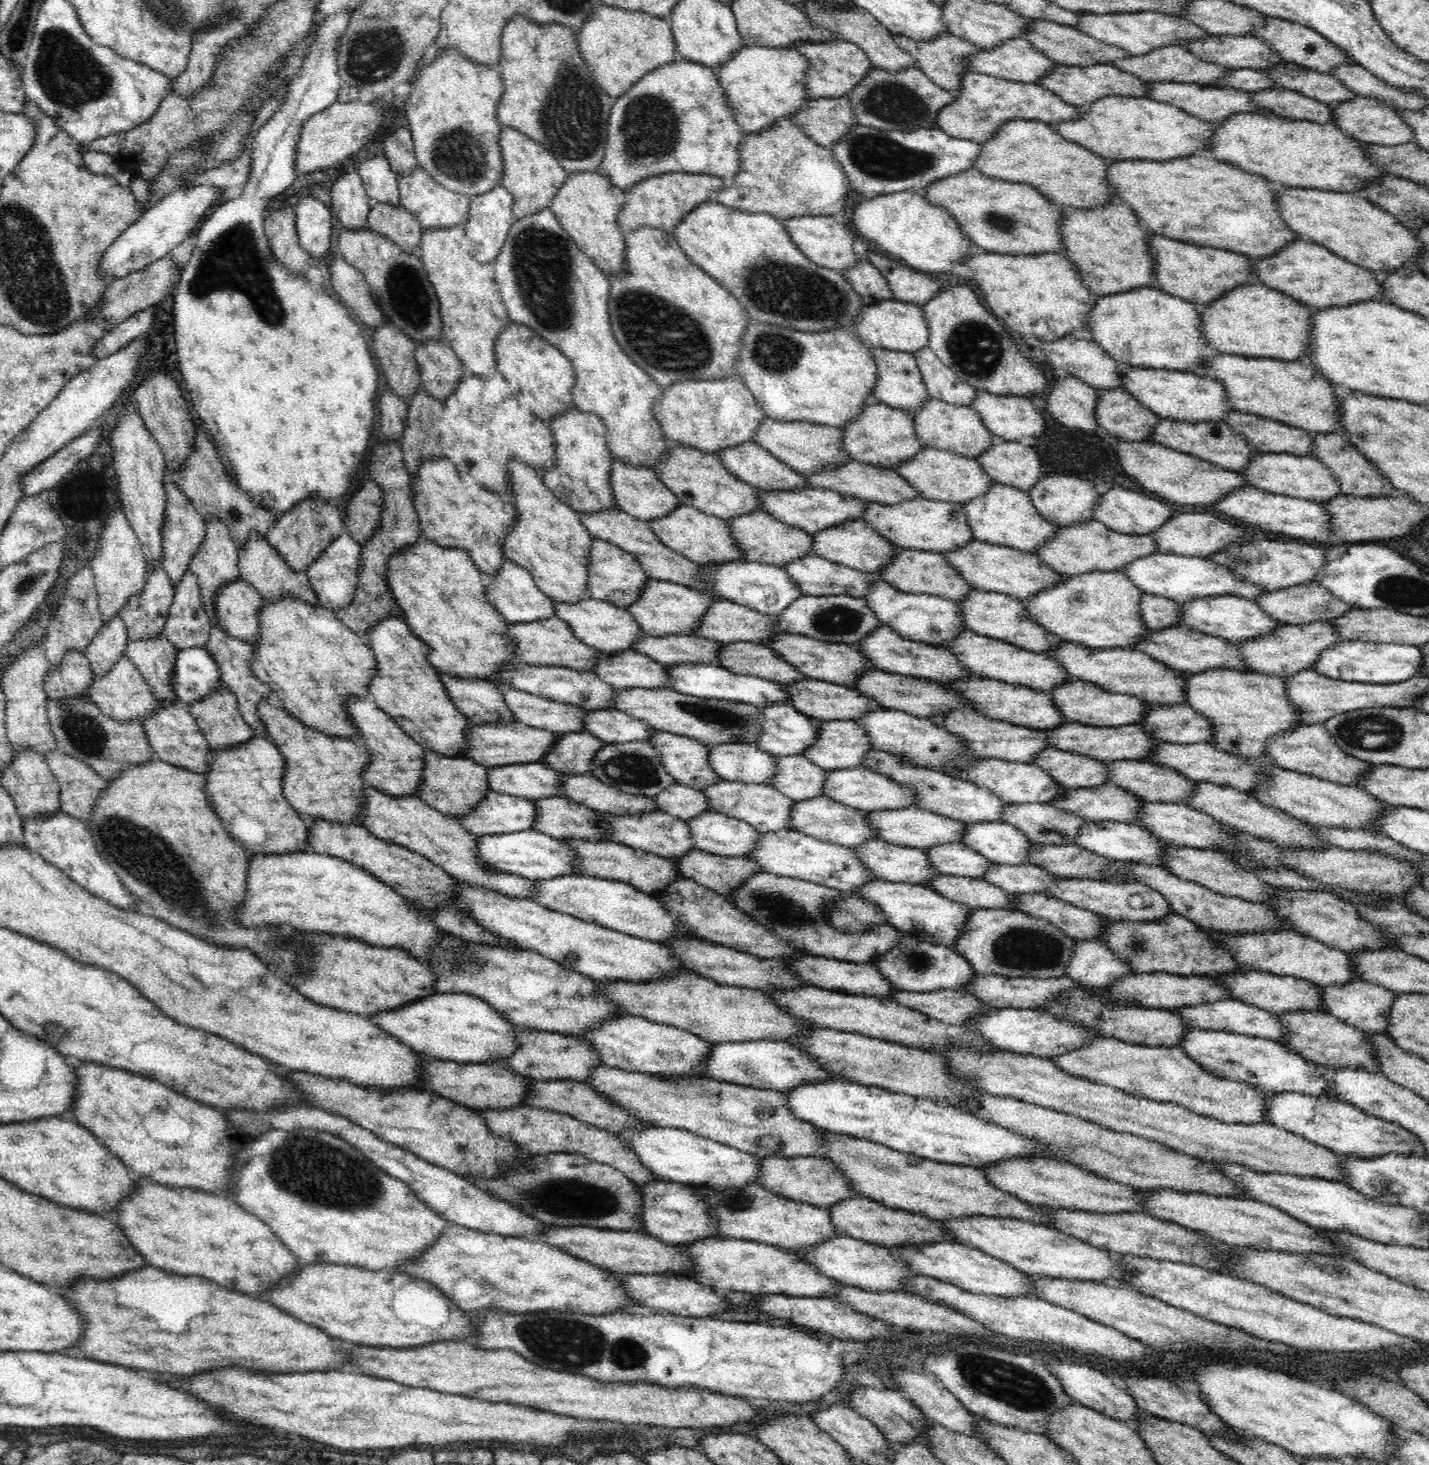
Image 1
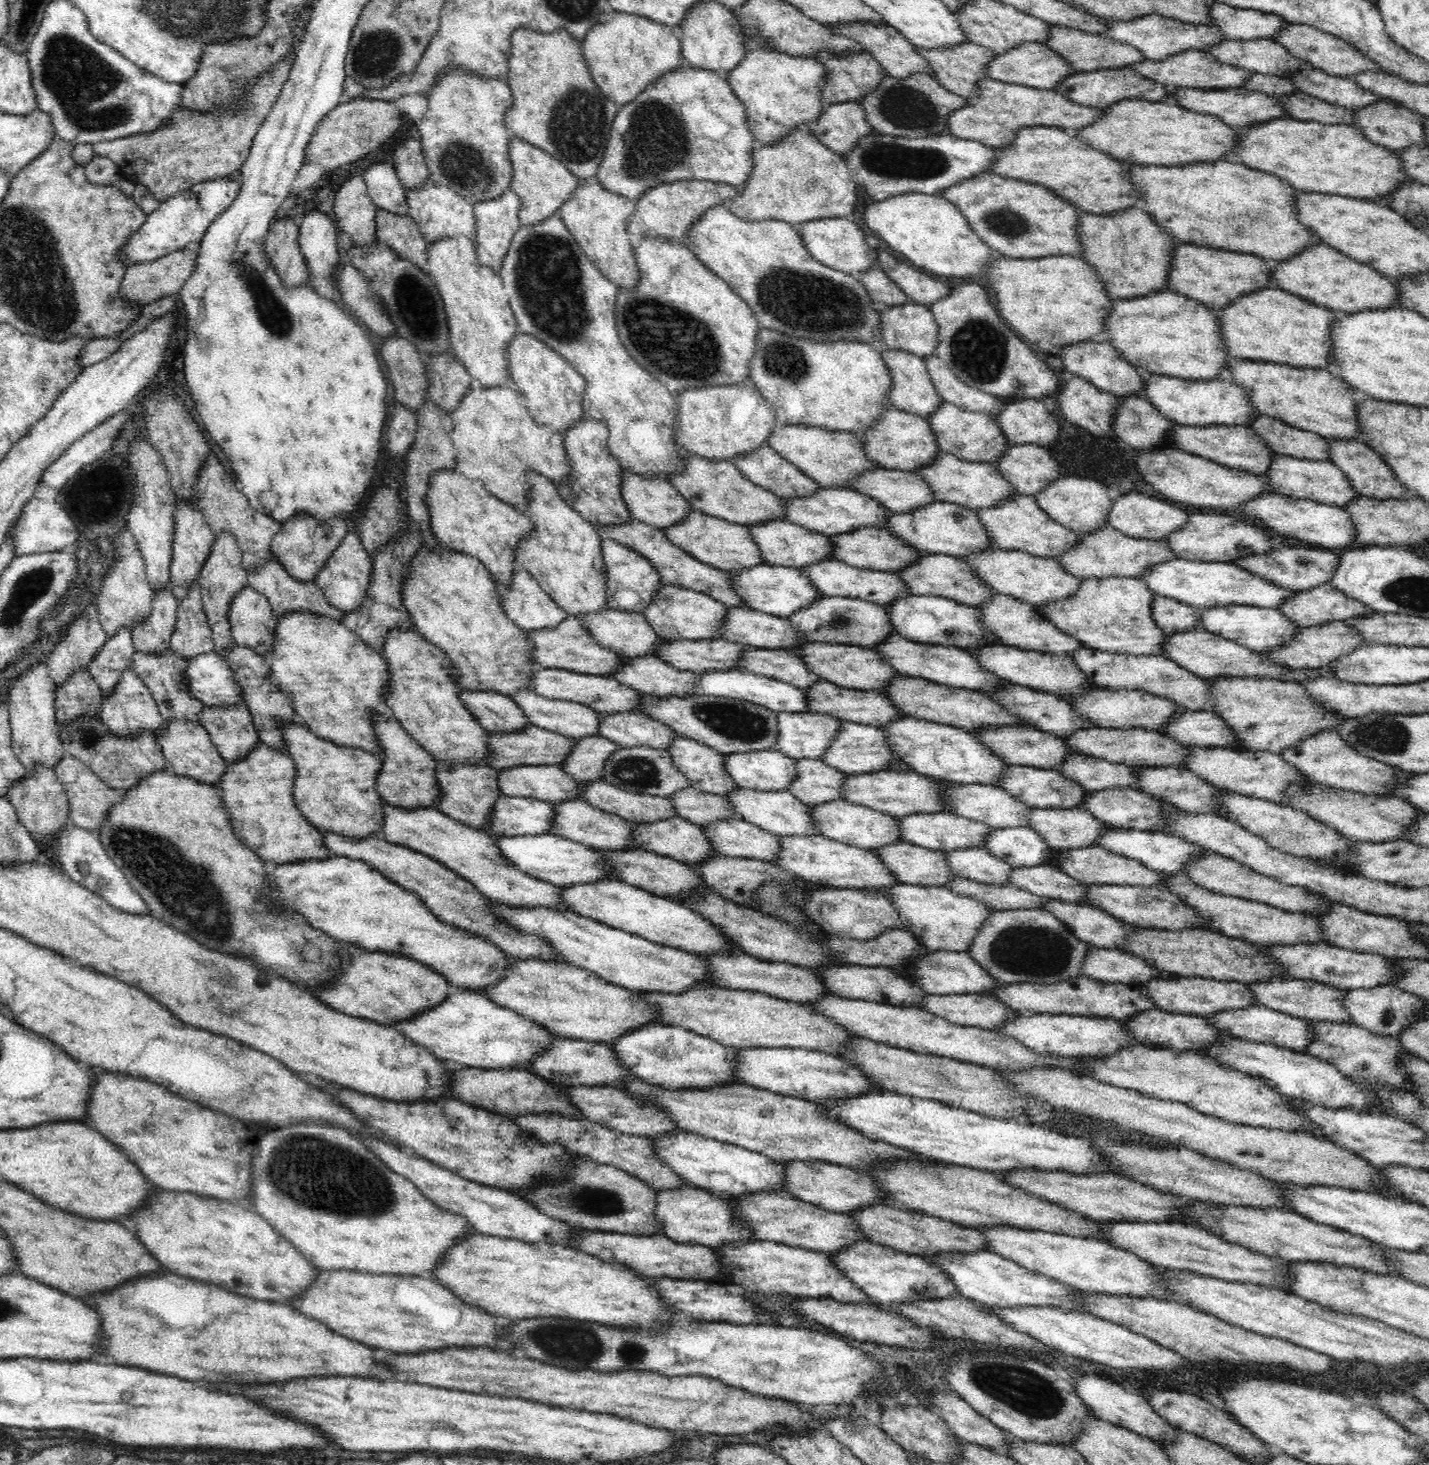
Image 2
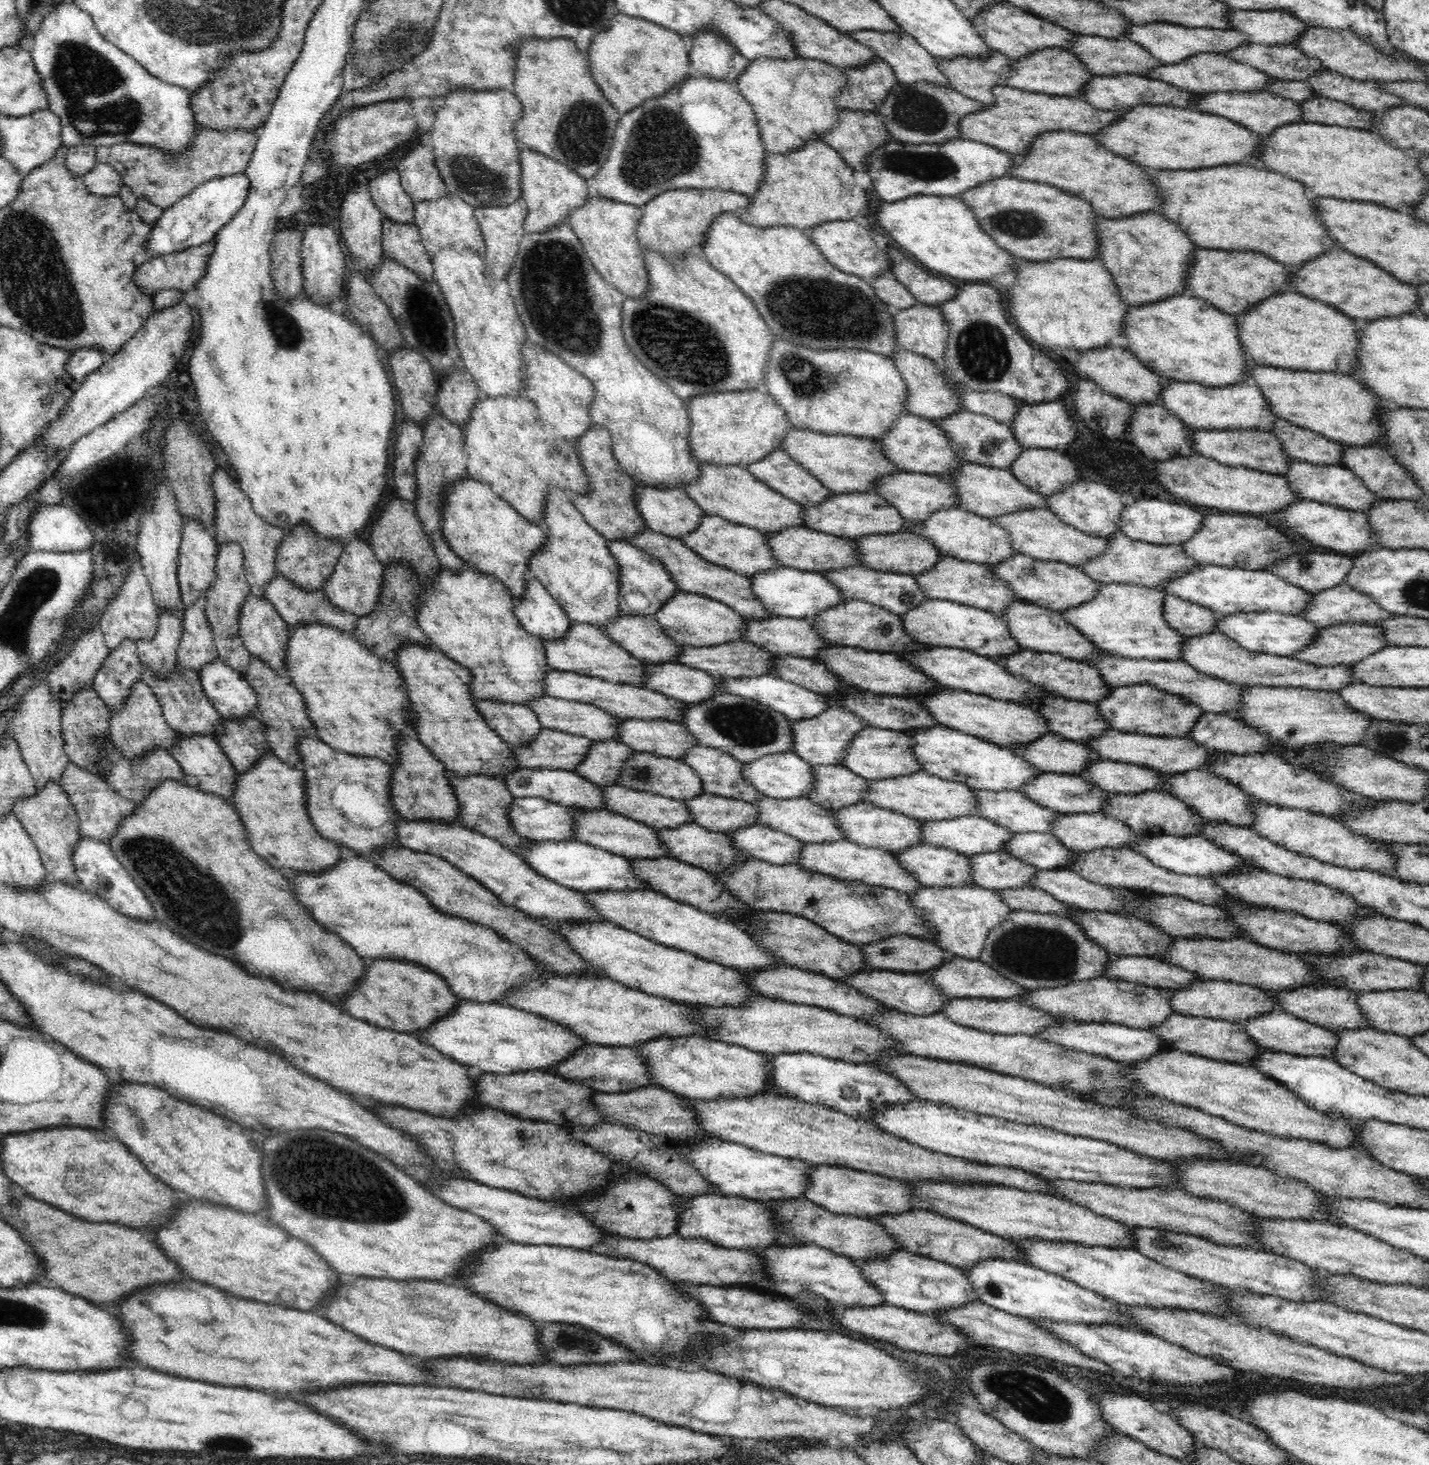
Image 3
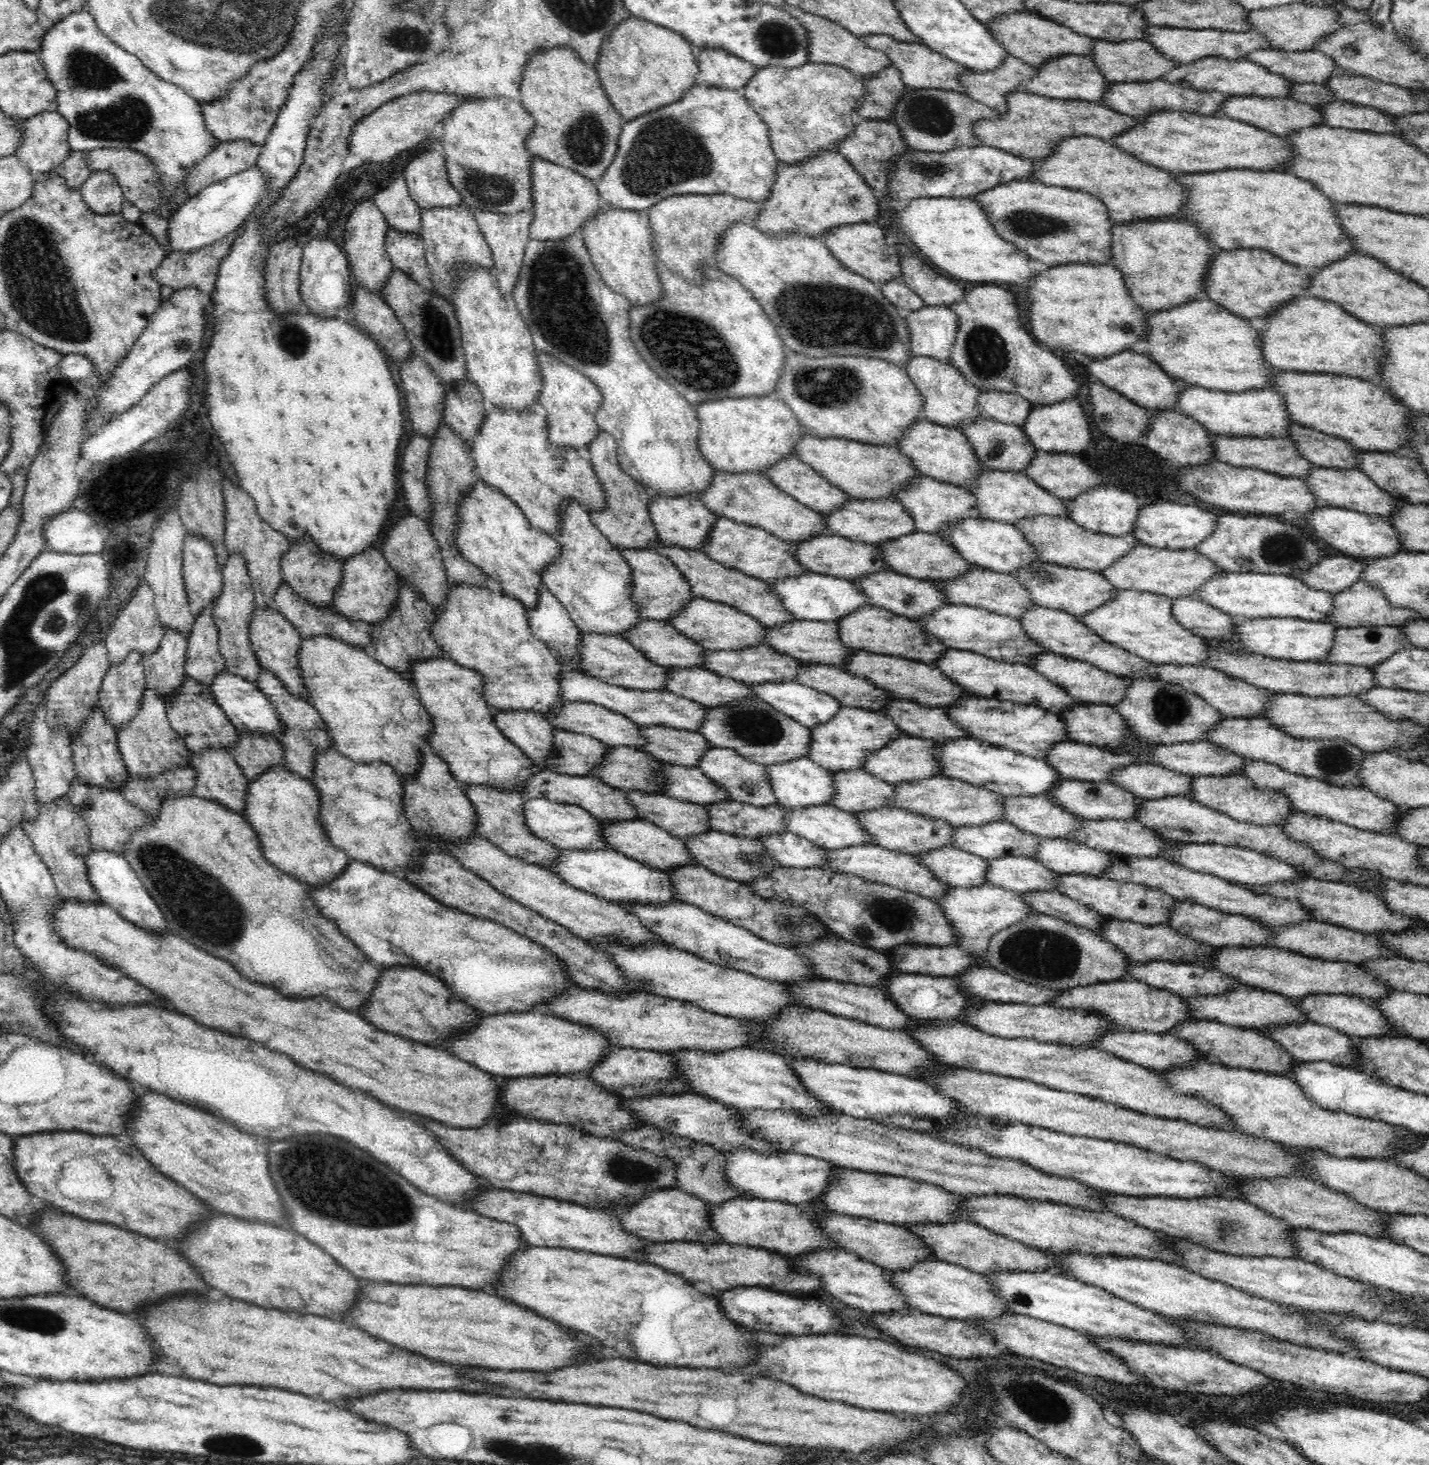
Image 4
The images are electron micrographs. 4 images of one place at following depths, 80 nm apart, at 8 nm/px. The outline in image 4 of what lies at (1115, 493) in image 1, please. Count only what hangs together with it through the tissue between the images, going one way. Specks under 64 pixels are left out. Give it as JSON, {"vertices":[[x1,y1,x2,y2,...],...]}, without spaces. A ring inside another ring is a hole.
{"vertices":[[1159,501,1152,506,1143,506,1142,512,1135,518,1130,533,1140,543,1159,549,1190,550,1213,533,1216,521,1218,521,1218,516,1199,507]]}

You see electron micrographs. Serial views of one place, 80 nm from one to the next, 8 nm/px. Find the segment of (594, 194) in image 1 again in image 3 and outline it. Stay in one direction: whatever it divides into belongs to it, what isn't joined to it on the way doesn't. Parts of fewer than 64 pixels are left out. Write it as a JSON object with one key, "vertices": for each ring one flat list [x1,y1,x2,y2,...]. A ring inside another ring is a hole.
{"vertices":[[598,195,570,211,567,218,567,223,580,239,597,271,606,282,614,285,626,297,632,298,643,297,649,287,649,276,643,261,644,247,635,233,641,216,641,207]]}

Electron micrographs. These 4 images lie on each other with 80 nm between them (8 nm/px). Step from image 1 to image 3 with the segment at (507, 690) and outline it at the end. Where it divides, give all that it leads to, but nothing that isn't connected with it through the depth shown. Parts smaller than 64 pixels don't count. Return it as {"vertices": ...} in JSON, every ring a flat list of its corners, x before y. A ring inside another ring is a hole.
{"vertices":[[550,695,534,697,527,702,527,706,537,716,544,728,560,730,564,733,584,736,592,741,616,739,619,731,620,718,608,714,605,710,592,704,586,704,580,701,564,700,554,698]]}

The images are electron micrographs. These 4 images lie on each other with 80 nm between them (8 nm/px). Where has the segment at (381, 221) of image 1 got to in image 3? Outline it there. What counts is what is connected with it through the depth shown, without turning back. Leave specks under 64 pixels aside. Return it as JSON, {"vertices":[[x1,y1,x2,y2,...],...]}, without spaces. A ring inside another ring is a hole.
{"vertices":[[382,219,382,246,385,256,418,273,426,281,433,280,433,264,415,223]]}

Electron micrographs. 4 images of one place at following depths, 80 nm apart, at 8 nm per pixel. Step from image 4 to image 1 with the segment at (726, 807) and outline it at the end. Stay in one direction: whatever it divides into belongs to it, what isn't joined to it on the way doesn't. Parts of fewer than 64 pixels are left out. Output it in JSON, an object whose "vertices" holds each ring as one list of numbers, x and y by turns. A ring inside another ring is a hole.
{"vertices":[[672,783,662,792,653,796,655,808,666,814,686,821,704,811,714,811,709,808,707,798,698,789,690,788,680,783]]}

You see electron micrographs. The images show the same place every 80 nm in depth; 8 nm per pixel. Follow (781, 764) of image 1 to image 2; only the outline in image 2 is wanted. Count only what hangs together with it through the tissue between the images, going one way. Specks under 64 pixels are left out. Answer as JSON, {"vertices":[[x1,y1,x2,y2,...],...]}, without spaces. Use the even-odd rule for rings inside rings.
{"vertices":[[795,759,796,772,795,779,787,788,790,794,793,794,798,800,808,805,819,805,831,800,842,798,842,785,845,781,846,773,824,764,820,759]]}

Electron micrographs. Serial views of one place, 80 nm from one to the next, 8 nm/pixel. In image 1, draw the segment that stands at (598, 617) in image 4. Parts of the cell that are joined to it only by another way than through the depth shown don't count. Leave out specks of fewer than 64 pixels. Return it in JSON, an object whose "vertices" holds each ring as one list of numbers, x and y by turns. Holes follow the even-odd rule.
{"vertices":[[510,459,507,462,507,473,514,492,512,502,516,508,517,519,509,528,503,542,502,552,505,558,525,568,533,576,536,586,552,600,571,603,591,597,587,590,587,564,590,558,590,543,594,538,588,532,586,525,582,524,580,514,557,500,553,492,544,484,540,472,530,465]]}

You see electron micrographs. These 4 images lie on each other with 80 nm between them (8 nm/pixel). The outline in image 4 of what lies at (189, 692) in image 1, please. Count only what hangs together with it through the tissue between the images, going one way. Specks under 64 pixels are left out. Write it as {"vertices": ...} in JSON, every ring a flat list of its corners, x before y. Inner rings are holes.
{"vertices":[[222,669,213,678,211,695,238,731,260,733,260,735,274,737,279,740,279,736,283,733,283,724,280,722,279,714,276,712,275,706,269,701,269,698,257,687,256,683,236,676,228,672,227,669]]}

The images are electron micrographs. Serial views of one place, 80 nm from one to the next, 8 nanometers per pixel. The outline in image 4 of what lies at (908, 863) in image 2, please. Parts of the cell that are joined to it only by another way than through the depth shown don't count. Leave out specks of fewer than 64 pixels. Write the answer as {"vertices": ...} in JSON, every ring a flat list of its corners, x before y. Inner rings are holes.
{"vertices":[[940,847,938,850,918,854,916,858,928,871,950,887,971,888,986,884,988,862,959,848]]}

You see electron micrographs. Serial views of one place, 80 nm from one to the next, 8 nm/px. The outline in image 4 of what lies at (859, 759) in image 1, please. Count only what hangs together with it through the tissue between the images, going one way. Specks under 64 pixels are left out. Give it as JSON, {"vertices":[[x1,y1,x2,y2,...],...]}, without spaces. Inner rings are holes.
{"vertices":[[902,733,890,739,883,747,870,753,861,769,891,784,904,781,918,782,930,777,947,777,942,774,941,764,937,762,936,751,932,740]]}

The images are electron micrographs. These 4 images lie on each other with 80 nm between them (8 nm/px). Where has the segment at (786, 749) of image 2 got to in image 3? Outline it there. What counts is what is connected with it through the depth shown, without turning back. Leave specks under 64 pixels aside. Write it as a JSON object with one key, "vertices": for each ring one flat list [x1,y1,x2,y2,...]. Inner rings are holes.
{"vertices":[[839,706,829,708,812,718,789,722,793,750,802,760,814,765,841,765,849,742,853,736,864,727,870,727,860,720,853,712,848,712]]}

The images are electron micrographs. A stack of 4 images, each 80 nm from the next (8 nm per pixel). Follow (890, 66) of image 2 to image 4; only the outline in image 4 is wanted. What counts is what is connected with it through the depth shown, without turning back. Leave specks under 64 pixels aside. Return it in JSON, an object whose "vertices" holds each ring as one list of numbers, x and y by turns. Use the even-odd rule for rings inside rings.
{"vertices":[[869,34,861,39,870,48,881,50,892,61,892,64,902,73,902,80,907,87,913,89,942,89,965,94,965,86,957,78,967,73,967,68,962,63,954,62,930,50,923,43,897,41,888,35]]}

